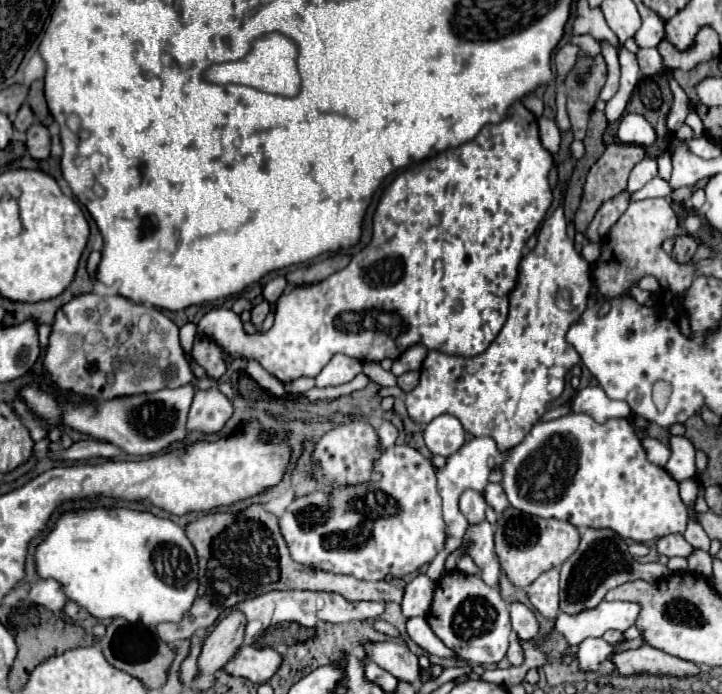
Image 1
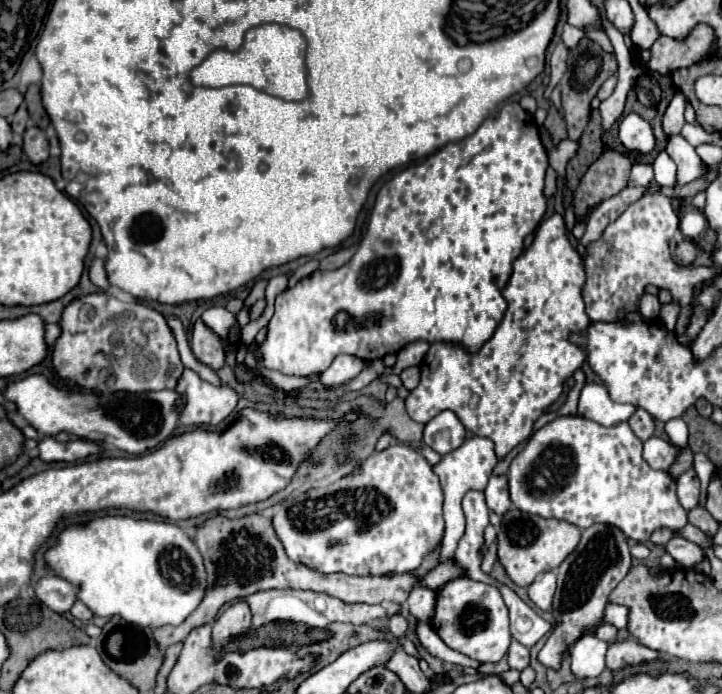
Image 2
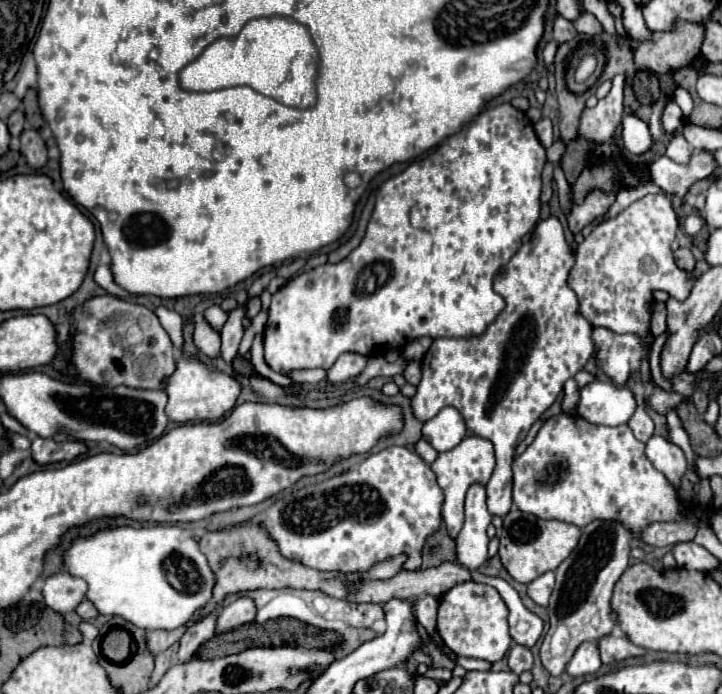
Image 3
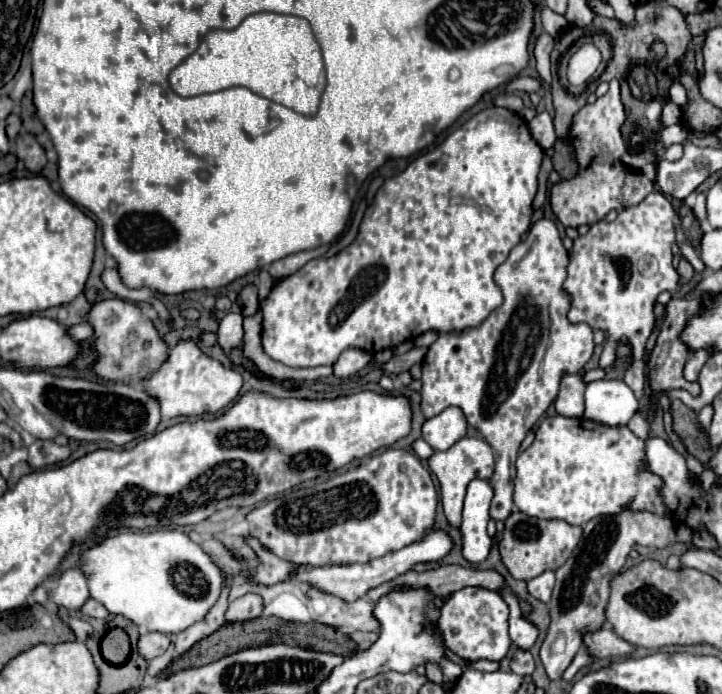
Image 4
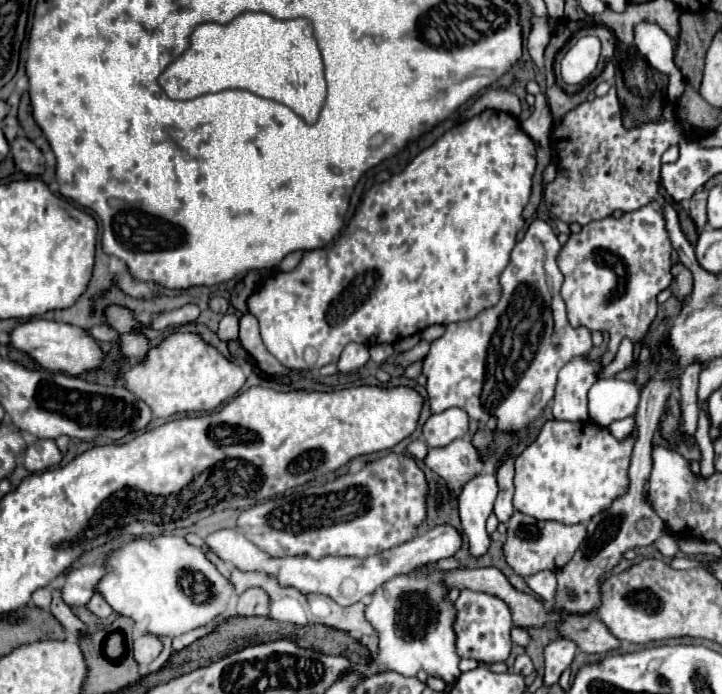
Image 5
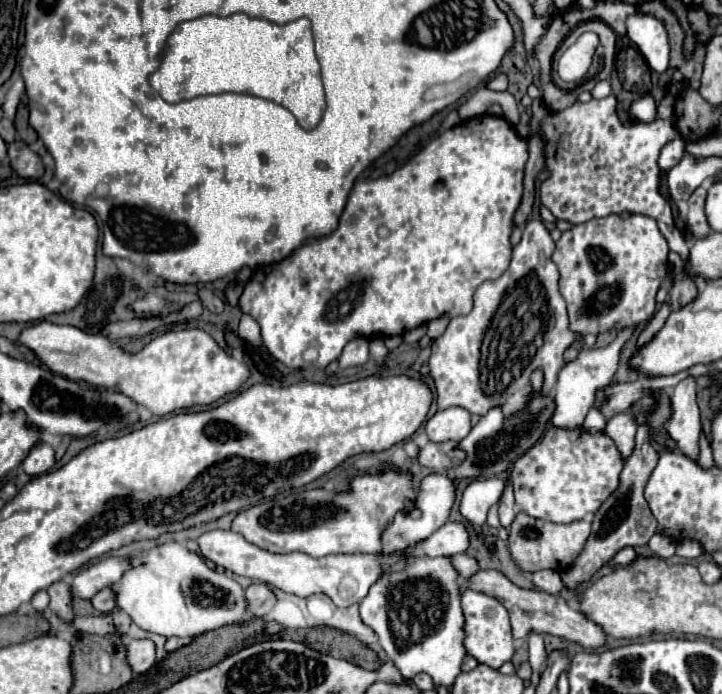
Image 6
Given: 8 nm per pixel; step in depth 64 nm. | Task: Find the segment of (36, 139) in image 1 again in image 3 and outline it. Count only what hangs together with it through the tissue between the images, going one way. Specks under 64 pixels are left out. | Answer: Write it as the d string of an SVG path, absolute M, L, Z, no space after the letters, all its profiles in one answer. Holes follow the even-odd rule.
M26 128L22 134L20 134L20 154L26 158L28 166L38 170L46 164L48 156L46 156L46 144L44 140L40 138L40 134L32 128Z

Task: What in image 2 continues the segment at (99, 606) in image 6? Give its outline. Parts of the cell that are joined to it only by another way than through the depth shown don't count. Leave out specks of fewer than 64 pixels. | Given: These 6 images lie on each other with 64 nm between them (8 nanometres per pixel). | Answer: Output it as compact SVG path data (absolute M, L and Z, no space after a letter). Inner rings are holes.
M76 600L76 602L74 602L74 606L72 606L70 614L72 614L74 618L78 618L78 620L90 620L90 618L94 616L94 614L90 612L90 608L88 608L84 602L80 602L80 600Z

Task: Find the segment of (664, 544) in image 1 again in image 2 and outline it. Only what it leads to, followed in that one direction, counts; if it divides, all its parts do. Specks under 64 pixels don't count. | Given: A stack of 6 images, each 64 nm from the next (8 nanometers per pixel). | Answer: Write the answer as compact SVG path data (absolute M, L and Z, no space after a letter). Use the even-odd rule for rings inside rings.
M672 538L668 544L666 544L666 552L678 562L682 564L684 568L694 568L696 564L704 562L706 560L706 552L694 544L694 542L688 542L684 538Z

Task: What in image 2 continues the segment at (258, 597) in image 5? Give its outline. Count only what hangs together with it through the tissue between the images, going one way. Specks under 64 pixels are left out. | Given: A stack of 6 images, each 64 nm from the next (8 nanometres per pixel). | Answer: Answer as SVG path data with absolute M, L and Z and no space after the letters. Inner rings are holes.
M246 600L232 604L220 618L214 620L212 644L224 644L228 636L236 636L236 632L246 632L250 628L252 614Z

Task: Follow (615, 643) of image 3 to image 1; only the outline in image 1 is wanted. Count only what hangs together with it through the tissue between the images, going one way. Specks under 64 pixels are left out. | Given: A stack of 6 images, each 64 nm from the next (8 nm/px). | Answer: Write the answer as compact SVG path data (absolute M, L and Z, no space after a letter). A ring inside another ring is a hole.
M642 644L640 648L612 652L610 660L612 660L614 668L624 676L638 674L638 672L688 676L688 674L696 674L700 670L692 662L686 662L686 660L680 660L680 658L670 656L666 652L660 652L648 644Z

